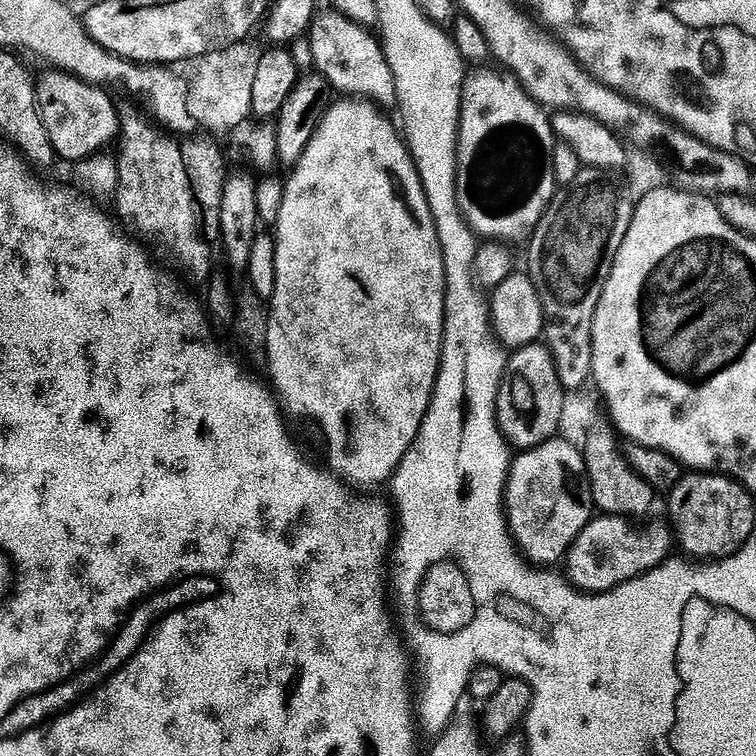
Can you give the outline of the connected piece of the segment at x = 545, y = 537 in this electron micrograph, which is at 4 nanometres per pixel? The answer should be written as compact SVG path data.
M507 482L506 515L516 547L533 565L556 566L568 555L568 547L582 534L594 512L580 497L582 484L574 482Z

